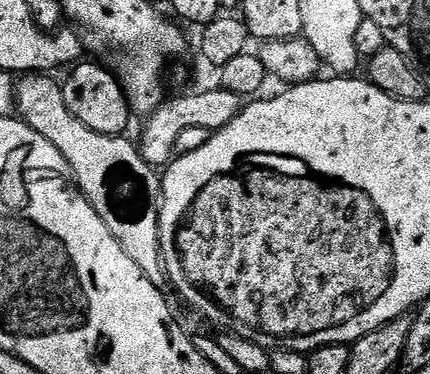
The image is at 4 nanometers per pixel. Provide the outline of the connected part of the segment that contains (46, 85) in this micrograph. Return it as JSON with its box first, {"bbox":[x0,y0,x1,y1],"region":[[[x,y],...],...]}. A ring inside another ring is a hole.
{"bbox":[16,74,169,290],"region":[[[28,74],[16,85],[16,111],[19,119],[31,126],[35,132],[42,134],[50,146],[58,150],[66,158],[66,162],[72,168],[72,178],[75,187],[81,196],[91,204],[92,209],[106,222],[110,234],[122,246],[130,258],[142,270],[142,274],[152,283],[155,288],[161,290],[169,287],[168,274],[164,270],[164,259],[160,253],[160,190],[162,187],[161,177],[157,169],[145,162],[138,151],[137,145],[128,141],[124,136],[107,136],[98,134],[82,122],[78,122],[68,112],[64,105],[64,90],[59,83],[52,81],[53,77],[48,74]]]}

